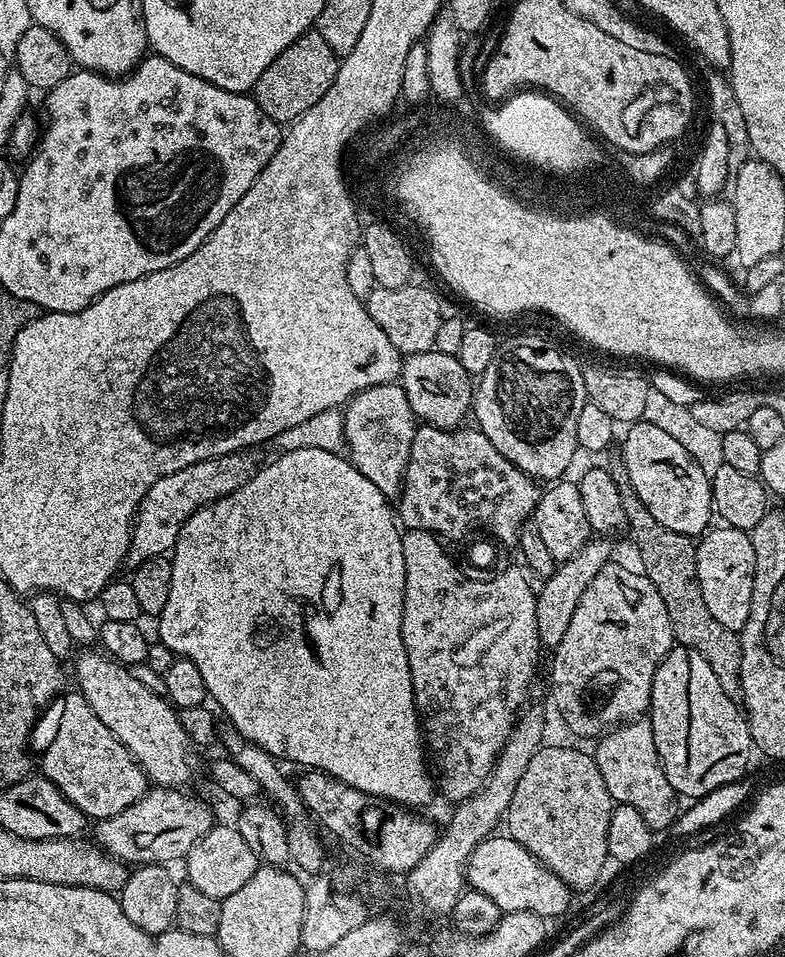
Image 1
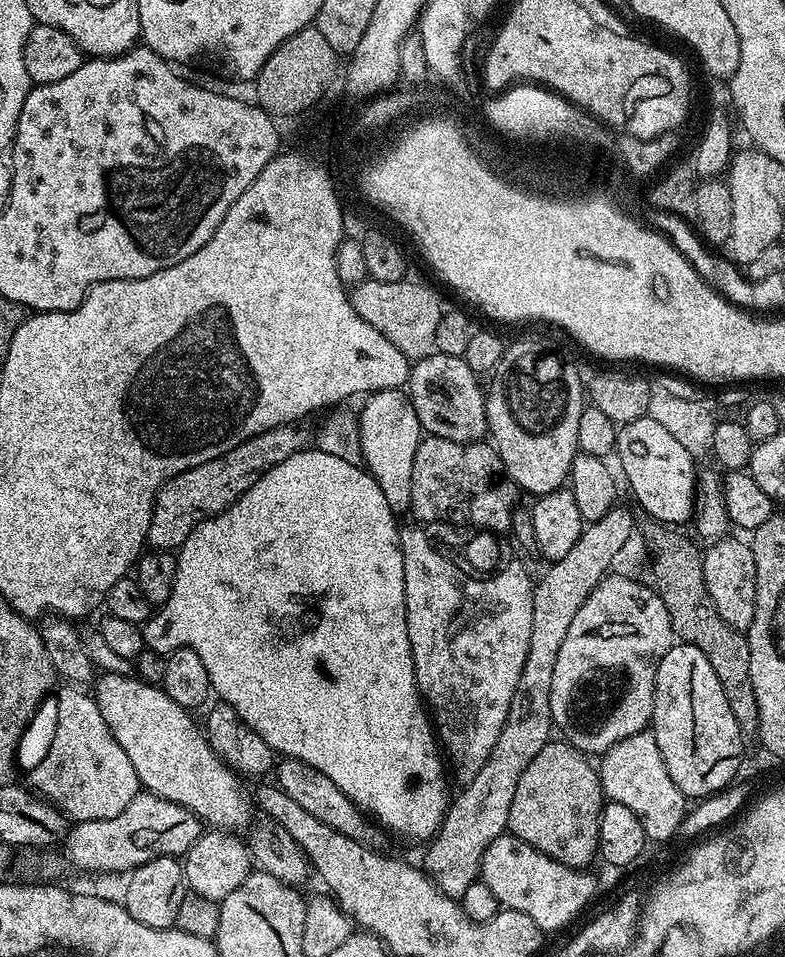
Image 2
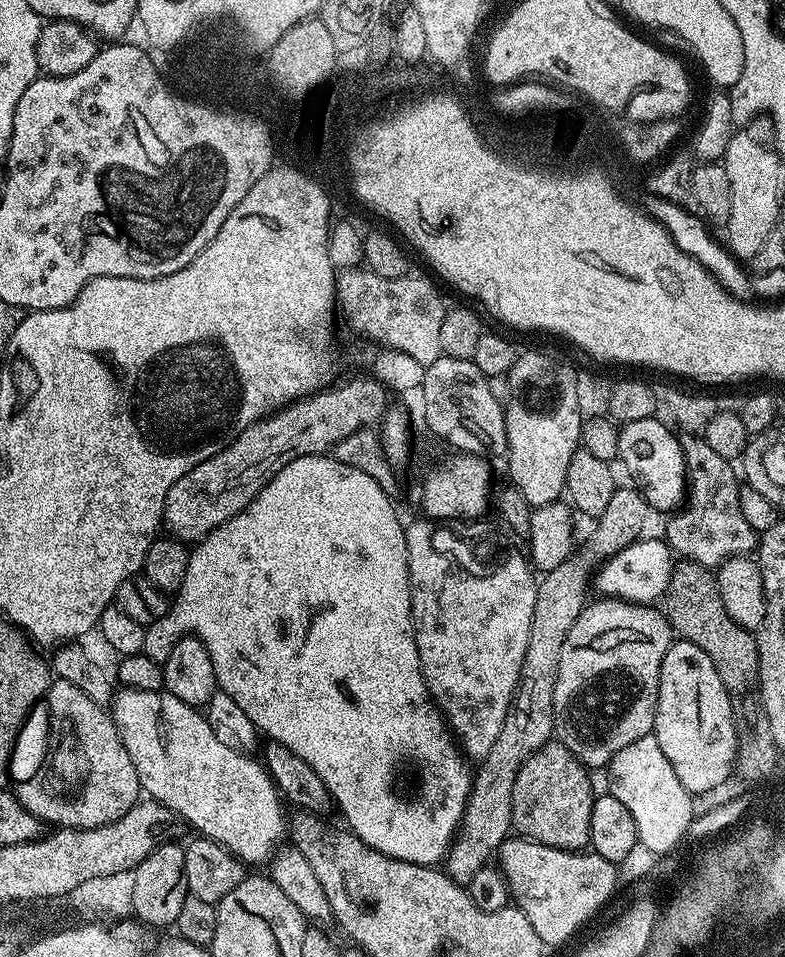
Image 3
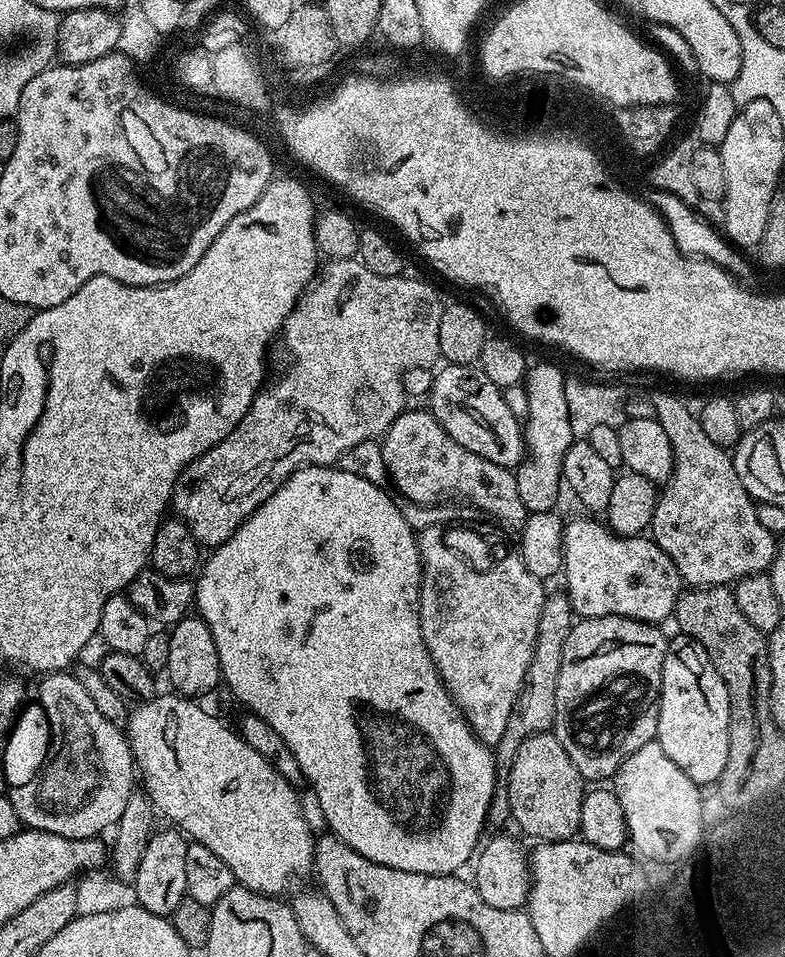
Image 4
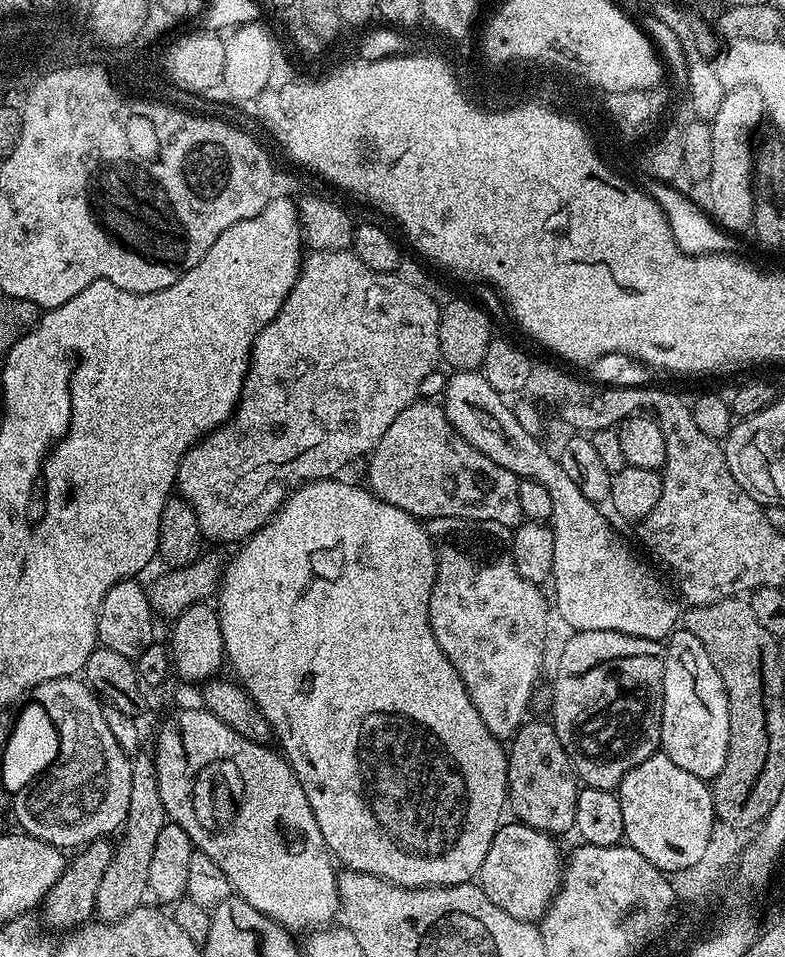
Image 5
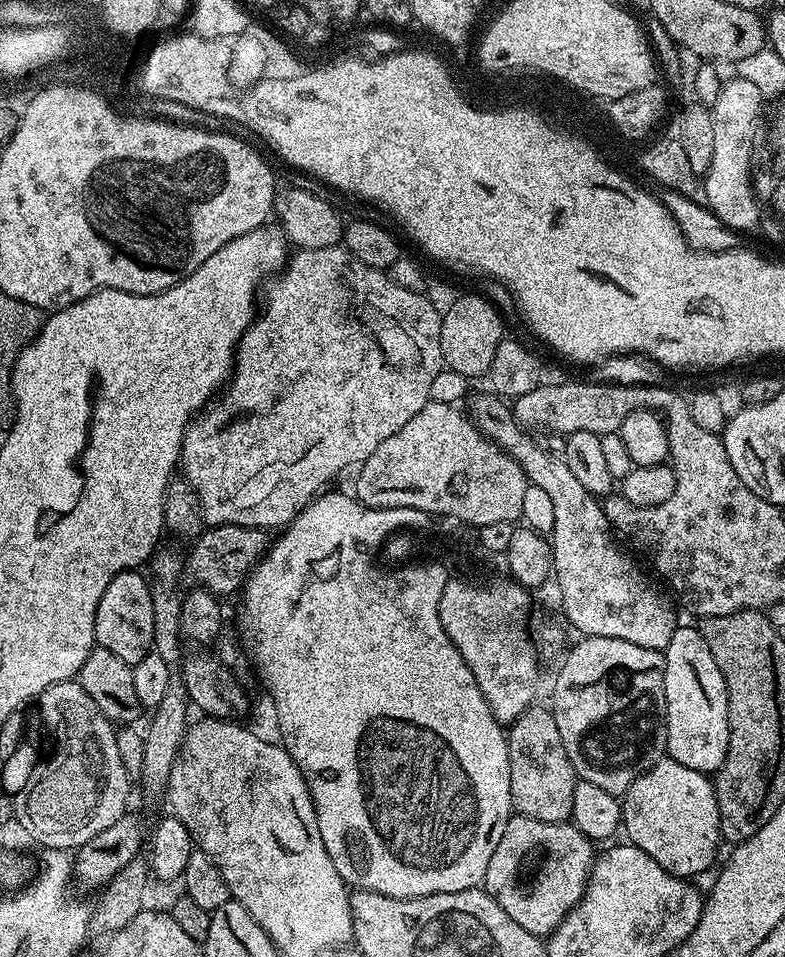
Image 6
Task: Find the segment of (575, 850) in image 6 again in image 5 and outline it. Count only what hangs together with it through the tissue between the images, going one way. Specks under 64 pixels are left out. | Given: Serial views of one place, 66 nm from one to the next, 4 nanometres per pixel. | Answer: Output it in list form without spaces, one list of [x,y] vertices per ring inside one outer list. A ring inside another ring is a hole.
[[[519,822],[501,823],[494,834],[494,842],[490,842],[490,850],[486,850],[486,858],[480,867],[478,886],[494,902],[494,906],[506,910],[510,918],[518,918],[529,922],[536,922],[543,917],[549,904],[552,903],[553,896],[560,888],[562,879],[562,852],[556,845],[557,837],[547,832],[534,830],[529,824]]]

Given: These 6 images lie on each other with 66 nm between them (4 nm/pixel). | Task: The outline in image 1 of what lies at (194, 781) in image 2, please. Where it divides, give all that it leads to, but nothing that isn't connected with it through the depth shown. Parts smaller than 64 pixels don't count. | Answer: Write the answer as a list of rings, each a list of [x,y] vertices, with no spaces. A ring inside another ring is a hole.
[[[84,650],[76,660],[75,687],[86,698],[90,710],[102,718],[102,726],[130,750],[140,768],[153,785],[183,789],[196,772],[194,745],[182,722],[179,711],[164,696],[149,690],[130,674],[128,666],[109,658],[103,651]]]

